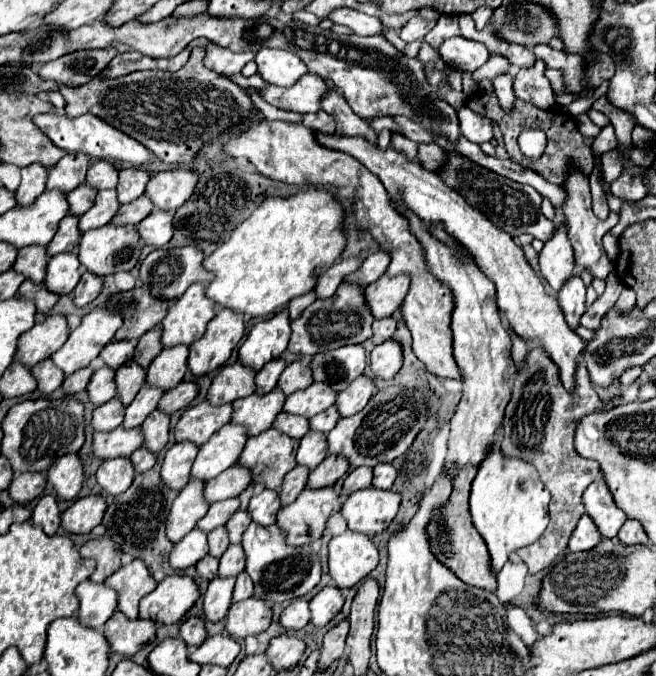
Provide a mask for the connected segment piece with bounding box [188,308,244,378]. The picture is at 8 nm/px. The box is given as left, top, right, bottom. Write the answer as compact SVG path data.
M220 310L208 324L204 336L190 346L188 370L200 378L220 368L244 334L244 320L230 310Z

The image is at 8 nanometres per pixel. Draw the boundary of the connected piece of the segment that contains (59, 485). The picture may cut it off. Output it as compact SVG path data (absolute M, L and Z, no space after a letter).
M66 454L54 460L46 472L46 482L54 488L60 500L74 500L82 488L82 462L76 454Z

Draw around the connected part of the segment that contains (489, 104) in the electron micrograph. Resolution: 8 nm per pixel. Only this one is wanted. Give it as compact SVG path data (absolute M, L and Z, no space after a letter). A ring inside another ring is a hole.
M476 90L472 96L468 96L466 106L472 108L474 112L478 112L478 114L482 114L482 116L488 116L490 120L498 122L498 126L500 126L500 130L502 130L502 134L504 134L504 144L506 144L506 150L508 150L510 158L512 158L514 162L526 166L526 168L536 170L536 172L542 174L548 182L566 184L570 166L576 168L576 170L580 170L580 172L584 172L586 176L590 176L590 172L592 172L592 168L594 168L592 152L590 152L588 146L584 146L582 134L578 132L576 122L574 122L574 118L572 118L570 114L566 114L566 112L562 112L562 110L540 110L540 108L536 108L536 106L532 106L532 104L526 104L526 102L522 102L522 100L520 100L518 106L514 108L514 114L506 114L504 110L500 110L496 94L486 94L486 92L480 92L480 90ZM528 128L540 128L540 130L544 130L546 136L548 136L548 146L546 146L544 154L542 154L536 162L528 162L528 160L524 158L524 154L518 150L518 142L516 142L518 134L520 134L522 130L528 130Z

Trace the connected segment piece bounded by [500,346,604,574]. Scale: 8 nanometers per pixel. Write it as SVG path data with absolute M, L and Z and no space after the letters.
M536 346L528 352L526 368L514 378L512 400L504 414L504 440L500 448L506 454L516 454L532 462L544 486L552 494L548 530L542 534L542 538L538 538L530 546L524 546L516 551L522 558L522 562L528 566L530 574L548 568L556 560L556 556L567 548L568 538L574 532L580 516L584 514L582 492L588 488L590 482L594 482L600 476L600 468L598 462L582 458L576 452L574 434L576 434L576 426L586 414L598 412L602 408L604 408L604 400L598 398L596 390L592 388L586 366L578 364L576 388L574 392L568 392L562 386L560 370L550 360L548 352L542 346Z

